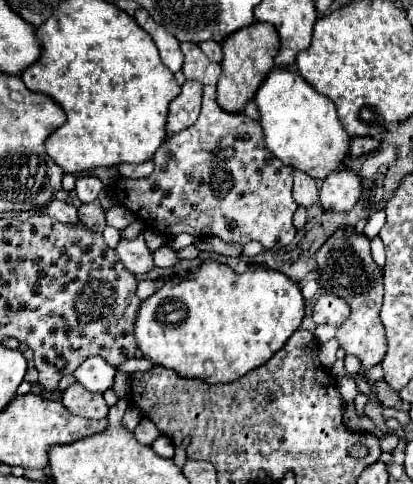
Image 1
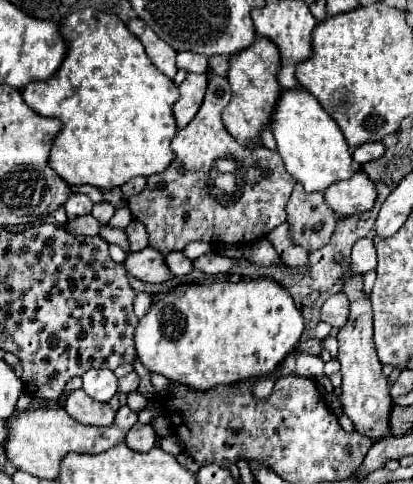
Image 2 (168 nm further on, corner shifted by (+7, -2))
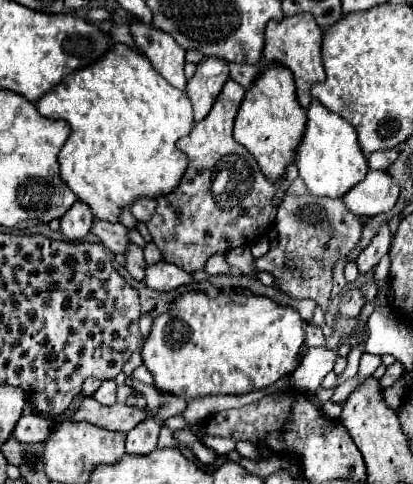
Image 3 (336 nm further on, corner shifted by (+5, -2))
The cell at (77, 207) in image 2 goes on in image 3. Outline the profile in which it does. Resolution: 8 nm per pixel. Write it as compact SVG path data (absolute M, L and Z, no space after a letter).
M75 201L75 205L61 217L61 233L67 241L81 241L93 225L91 209L83 205L81 201Z

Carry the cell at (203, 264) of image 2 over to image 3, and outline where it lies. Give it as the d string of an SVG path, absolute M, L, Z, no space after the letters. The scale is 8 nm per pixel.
M291 183L283 203L277 209L275 227L279 243L269 249L269 253L255 259L255 267L271 273L275 277L273 287L281 293L293 299L313 299L319 303L323 313L327 313L333 287L333 265L359 245L363 221L359 215L353 215L341 199L315 197L303 183L299 189L295 189L295 185L297 183Z

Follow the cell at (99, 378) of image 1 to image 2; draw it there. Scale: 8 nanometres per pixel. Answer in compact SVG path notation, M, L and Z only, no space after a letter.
M89 369L81 375L83 391L97 401L107 403L117 393L117 377L109 369Z

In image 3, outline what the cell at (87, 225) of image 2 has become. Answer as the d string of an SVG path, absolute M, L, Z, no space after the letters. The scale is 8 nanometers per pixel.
M93 221L93 233L101 239L101 243L113 253L123 255L127 253L127 245L131 243L127 227L121 223L107 223L107 221Z

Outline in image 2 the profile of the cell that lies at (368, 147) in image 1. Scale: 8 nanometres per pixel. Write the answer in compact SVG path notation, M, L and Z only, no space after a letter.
M375 141L375 143L365 143L365 145L359 145L355 147L353 151L353 161L363 165L367 161L373 161L373 159L379 159L385 151L385 145L381 141Z

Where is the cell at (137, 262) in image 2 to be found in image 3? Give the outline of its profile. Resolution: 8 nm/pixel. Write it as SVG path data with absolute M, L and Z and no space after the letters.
M161 261L161 263L147 267L145 285L149 289L159 291L159 293L177 289L177 287L189 285L189 283L193 283L193 277L189 273L183 273L183 269L179 269L177 265L171 265L167 261Z

